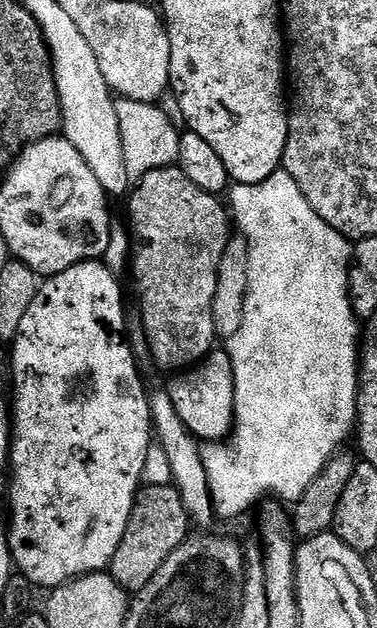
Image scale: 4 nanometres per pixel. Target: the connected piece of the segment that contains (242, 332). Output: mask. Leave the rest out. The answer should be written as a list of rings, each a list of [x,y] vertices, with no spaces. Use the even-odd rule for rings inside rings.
[[[284,169],[272,173],[272,177],[260,181],[256,185],[234,183],[229,188],[229,195],[228,207],[232,212],[237,234],[246,242],[248,293],[244,301],[244,321],[240,325],[240,330],[228,341],[232,373],[234,374],[232,438],[229,441],[210,441],[201,448],[202,464],[210,478],[210,496],[214,502],[214,514],[219,520],[234,519],[237,515],[244,514],[250,506],[253,508],[259,501],[270,496],[294,505],[305,493],[305,490],[312,485],[313,479],[325,468],[331,456],[339,450],[338,442],[349,431],[351,434],[356,423],[358,388],[360,386],[360,320],[354,314],[354,307],[350,303],[351,240],[345,239],[339,231],[332,229],[332,225],[328,225],[328,221],[324,221],[324,217],[320,217],[320,213],[316,213],[316,209],[312,209],[312,205],[308,205],[300,185],[296,185],[296,181]]]

